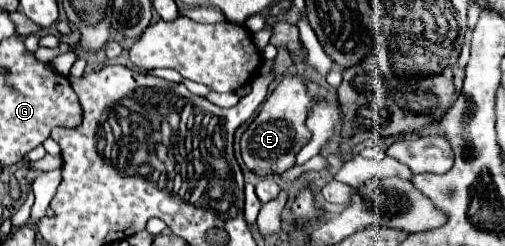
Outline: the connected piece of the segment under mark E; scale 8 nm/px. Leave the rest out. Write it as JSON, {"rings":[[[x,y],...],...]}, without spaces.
{"rings":[[[289,75],[279,81],[275,91],[261,105],[261,111],[255,117],[255,121],[241,137],[241,155],[249,171],[265,177],[271,173],[283,173],[293,167],[295,155],[311,139],[311,131],[305,125],[311,103],[311,93],[307,91],[307,85],[299,75]]]}

